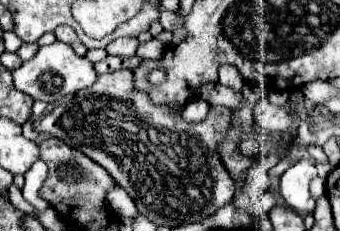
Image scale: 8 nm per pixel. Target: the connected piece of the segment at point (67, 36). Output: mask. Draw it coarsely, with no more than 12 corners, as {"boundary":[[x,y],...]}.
{"boundary":[[56,27],[58,41],[68,43],[76,55],[84,57],[88,49],[80,43],[72,27]]}

